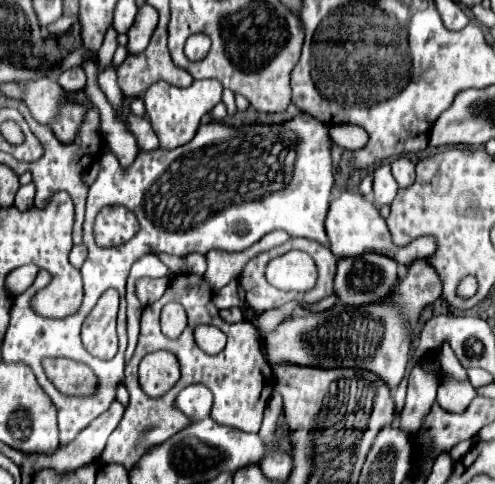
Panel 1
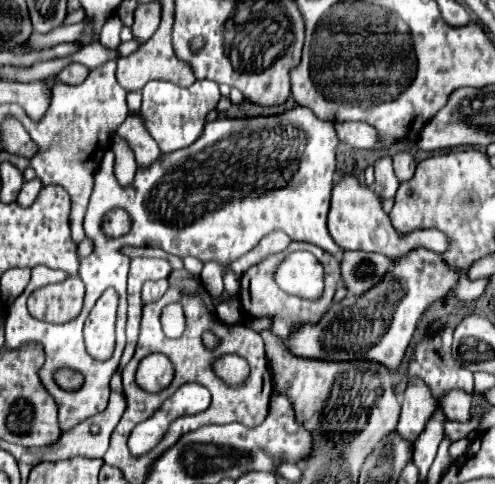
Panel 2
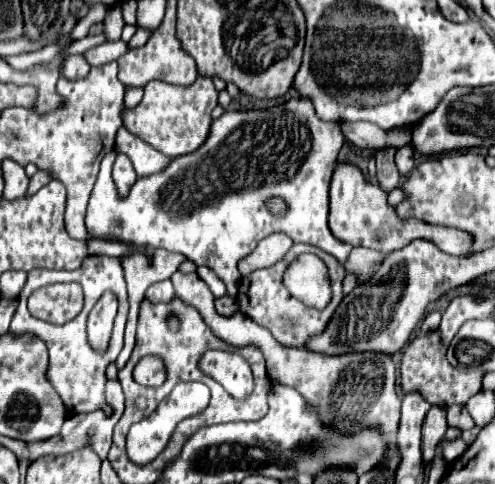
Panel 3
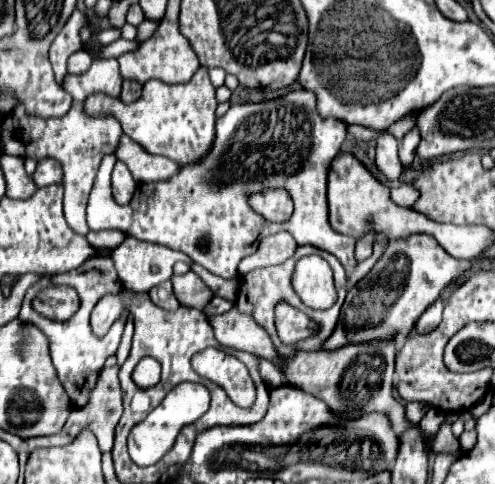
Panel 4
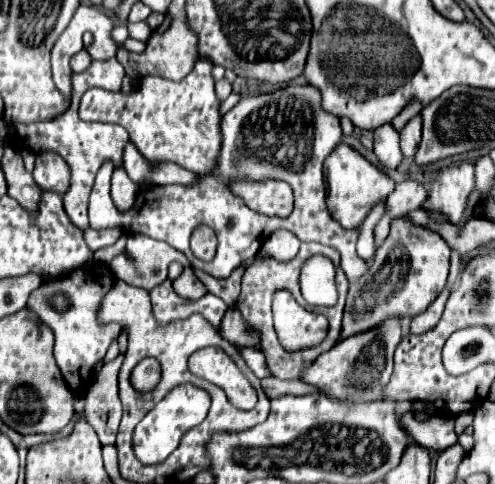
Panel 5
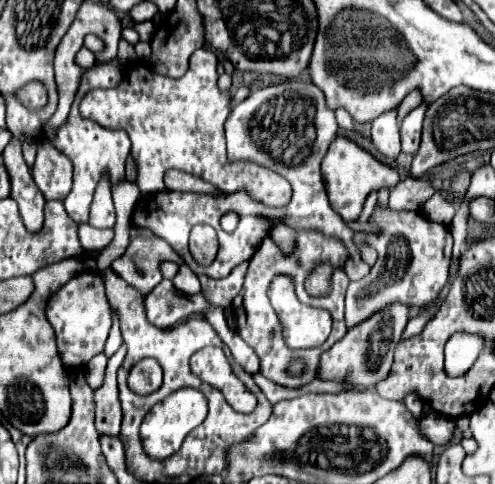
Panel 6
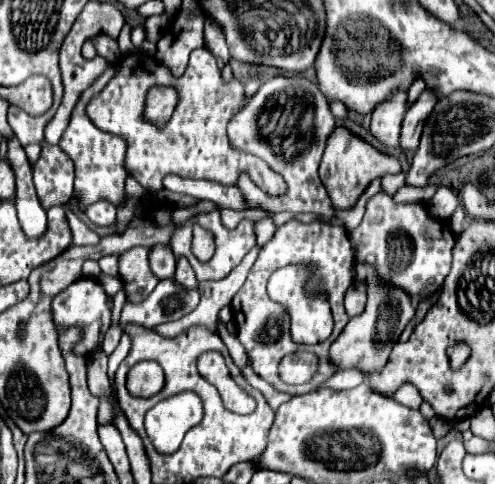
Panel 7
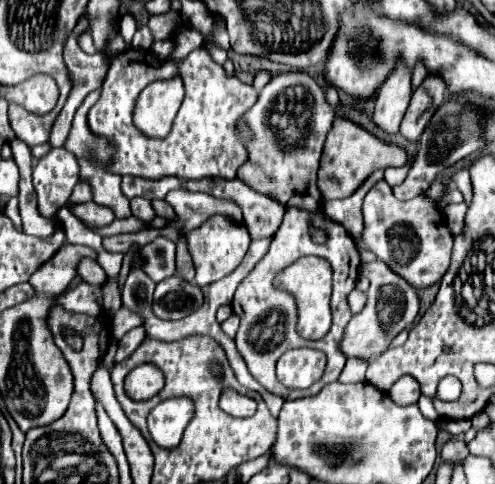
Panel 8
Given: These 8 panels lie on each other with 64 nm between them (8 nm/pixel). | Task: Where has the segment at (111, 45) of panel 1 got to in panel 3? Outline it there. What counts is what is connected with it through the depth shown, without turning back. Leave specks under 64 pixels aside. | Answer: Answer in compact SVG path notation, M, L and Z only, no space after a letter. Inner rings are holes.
M112 6L112 8L106 12L106 18L104 18L104 36L106 36L106 40L108 40L108 42L120 40L122 28L124 28L124 20L122 20L120 6Z

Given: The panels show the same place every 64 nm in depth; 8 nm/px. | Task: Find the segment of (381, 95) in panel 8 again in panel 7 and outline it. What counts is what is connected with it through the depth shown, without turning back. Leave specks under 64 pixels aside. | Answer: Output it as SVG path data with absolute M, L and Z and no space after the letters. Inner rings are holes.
M394 90L392 96L372 112L370 132L388 148L400 146L400 124L406 114L406 92Z

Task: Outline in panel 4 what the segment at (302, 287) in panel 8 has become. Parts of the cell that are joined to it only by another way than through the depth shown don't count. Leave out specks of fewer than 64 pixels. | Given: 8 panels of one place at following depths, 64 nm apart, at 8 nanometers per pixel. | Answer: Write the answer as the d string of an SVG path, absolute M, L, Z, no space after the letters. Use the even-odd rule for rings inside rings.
M280 304L276 308L276 328L278 336L284 344L292 344L298 340L304 340L316 332L316 324L310 322L300 310L290 308L286 304Z

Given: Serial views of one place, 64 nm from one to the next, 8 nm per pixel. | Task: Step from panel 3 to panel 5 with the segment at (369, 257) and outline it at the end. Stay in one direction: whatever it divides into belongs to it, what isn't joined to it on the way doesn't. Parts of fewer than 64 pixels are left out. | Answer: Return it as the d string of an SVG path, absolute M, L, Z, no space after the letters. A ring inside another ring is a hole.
M382 206L374 208L374 212L366 218L358 236L358 254L374 254L374 226L382 218Z

